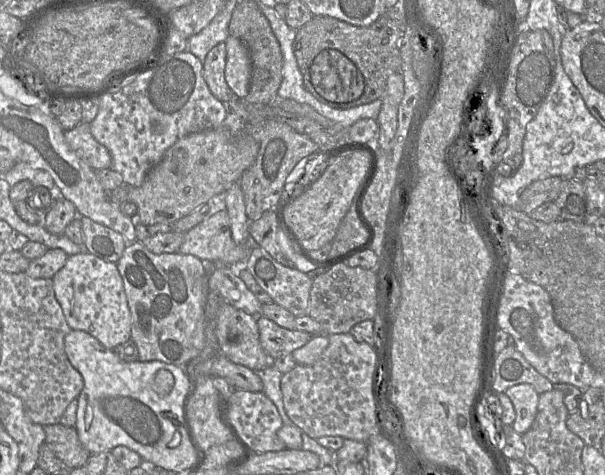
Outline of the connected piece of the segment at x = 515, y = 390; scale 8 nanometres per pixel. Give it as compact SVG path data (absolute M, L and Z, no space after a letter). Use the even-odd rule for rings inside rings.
M518 384L508 388L505 394L511 400L515 410L514 430L523 435L526 433L537 413L539 394L530 384Z

